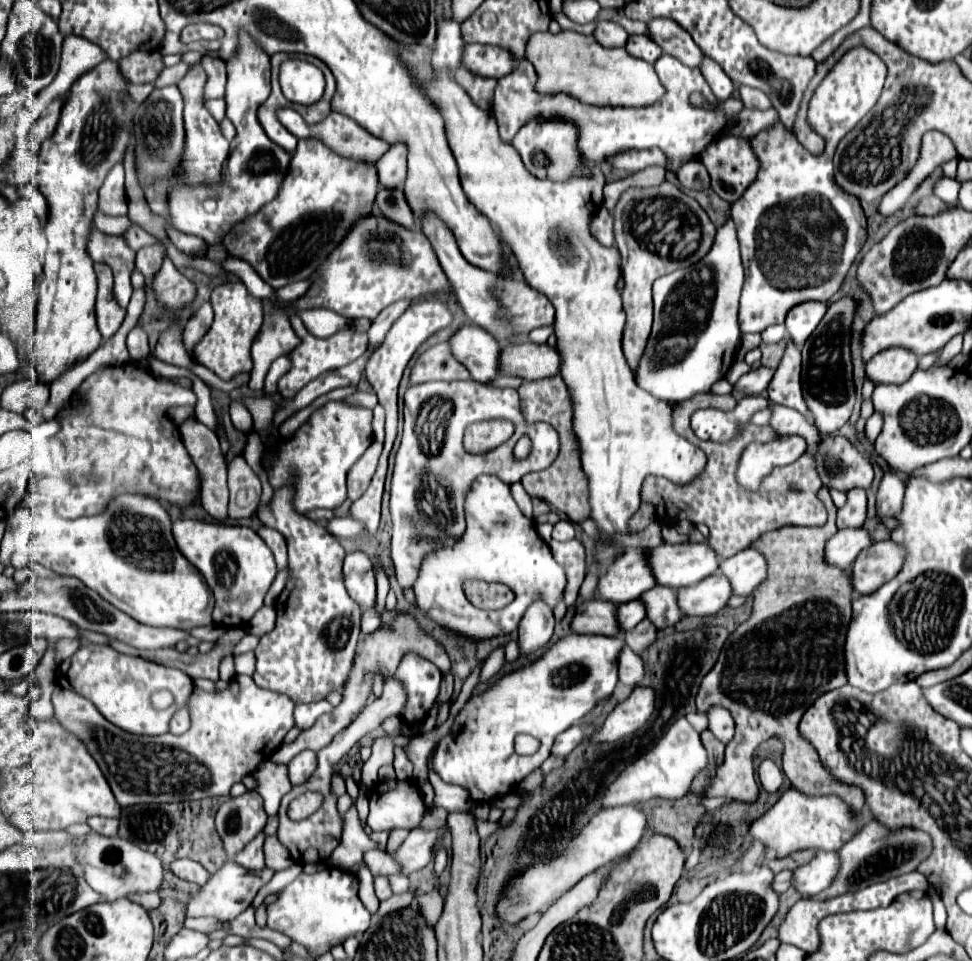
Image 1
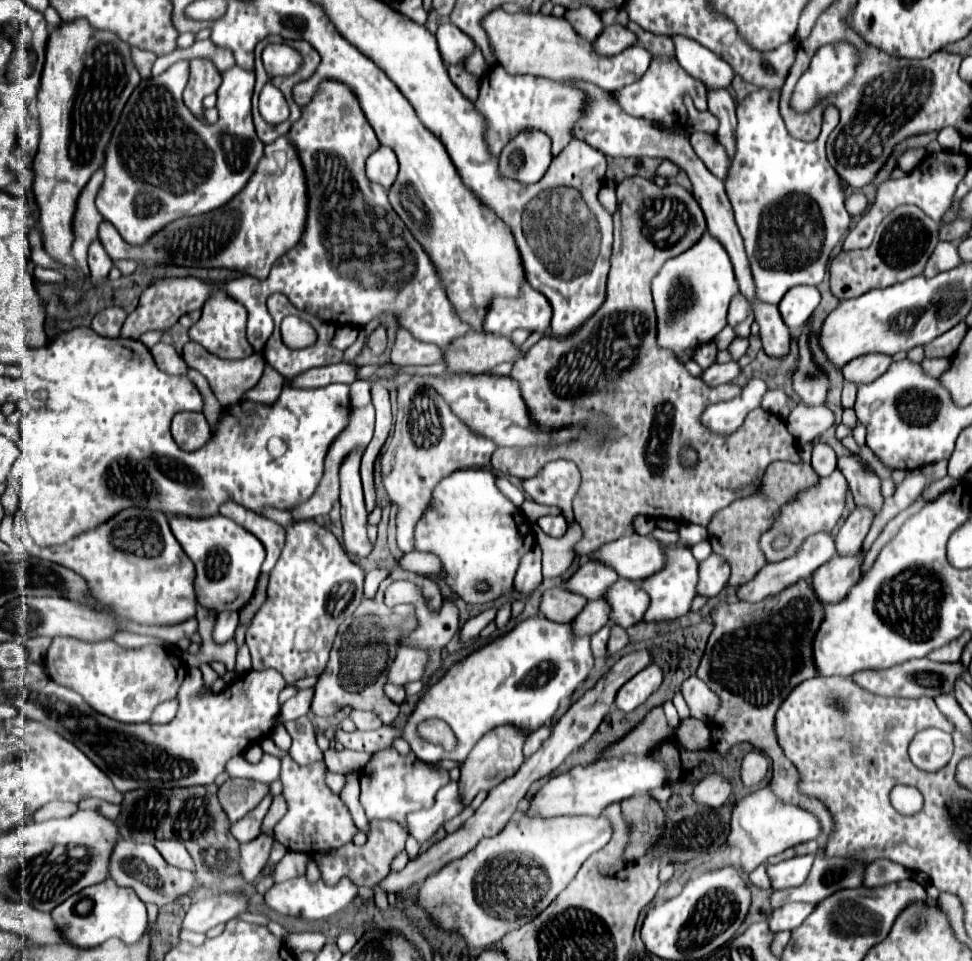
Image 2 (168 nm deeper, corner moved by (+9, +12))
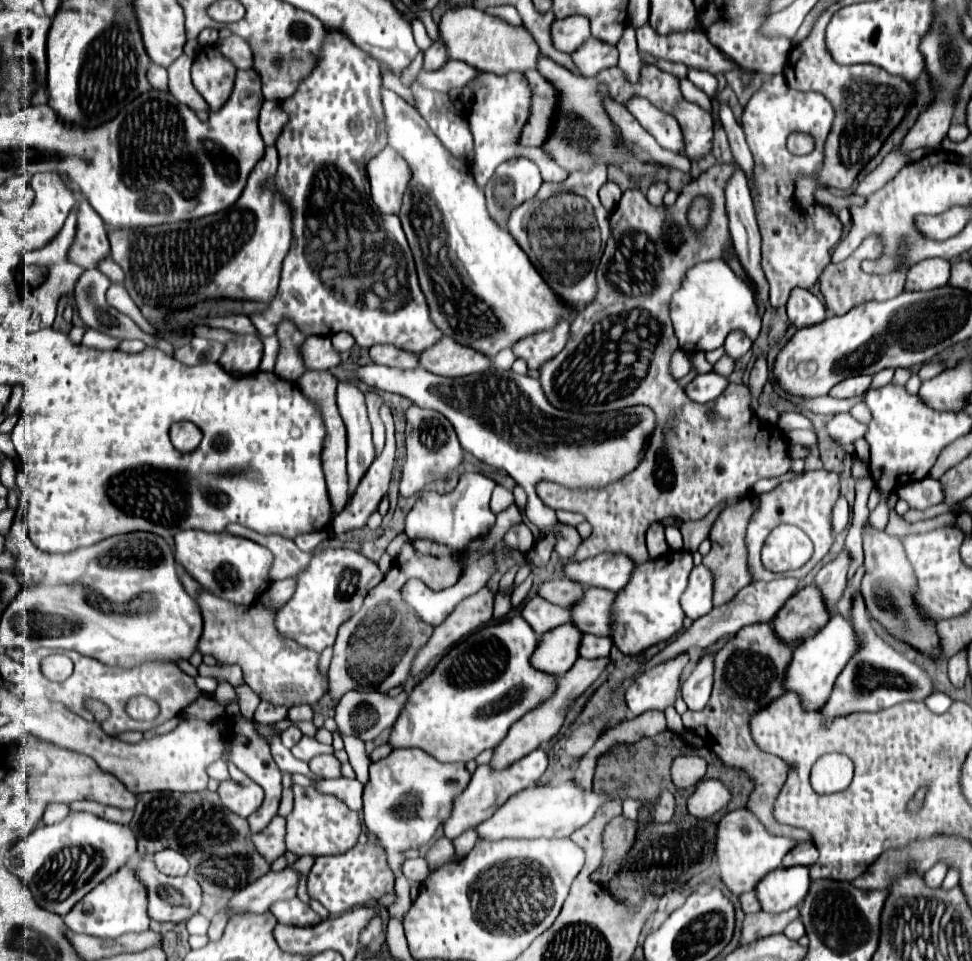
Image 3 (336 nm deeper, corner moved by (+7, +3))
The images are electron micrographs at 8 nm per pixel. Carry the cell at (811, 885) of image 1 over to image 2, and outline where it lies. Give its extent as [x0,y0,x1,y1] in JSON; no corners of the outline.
[768,854,814,890]

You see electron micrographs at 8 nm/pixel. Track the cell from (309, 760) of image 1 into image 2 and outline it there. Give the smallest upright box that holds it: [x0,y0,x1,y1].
[286,716,322,764]

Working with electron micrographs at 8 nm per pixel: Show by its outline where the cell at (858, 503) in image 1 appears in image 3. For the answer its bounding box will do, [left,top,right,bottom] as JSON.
[746,471,840,583]

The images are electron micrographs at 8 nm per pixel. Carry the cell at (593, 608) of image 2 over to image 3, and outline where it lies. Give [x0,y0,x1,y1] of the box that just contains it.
[532,623,582,675]

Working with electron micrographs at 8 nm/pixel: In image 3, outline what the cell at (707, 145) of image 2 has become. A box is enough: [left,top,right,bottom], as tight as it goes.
[626,97,684,153]

